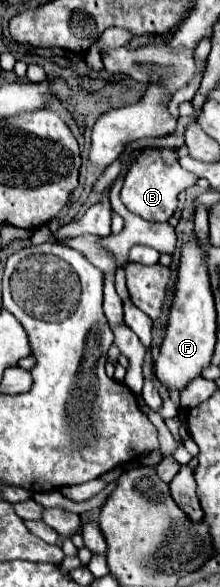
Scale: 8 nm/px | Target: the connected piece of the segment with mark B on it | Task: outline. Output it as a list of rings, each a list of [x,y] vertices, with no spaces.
[[[146,148],[142,150],[142,154],[136,156],[136,160],[132,162],[126,178],[124,178],[124,186],[120,192],[120,200],[122,204],[134,212],[136,216],[150,220],[150,222],[166,222],[174,210],[176,210],[176,198],[182,190],[194,186],[196,176],[188,170],[184,170],[178,164],[176,158],[176,150],[168,150],[168,148]]]

